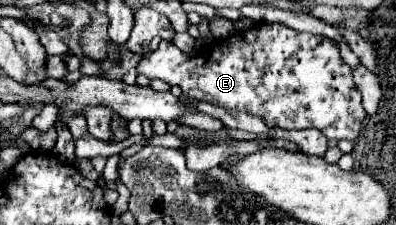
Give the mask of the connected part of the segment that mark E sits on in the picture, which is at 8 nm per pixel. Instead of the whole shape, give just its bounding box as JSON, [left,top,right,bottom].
[137,23,367,141]

